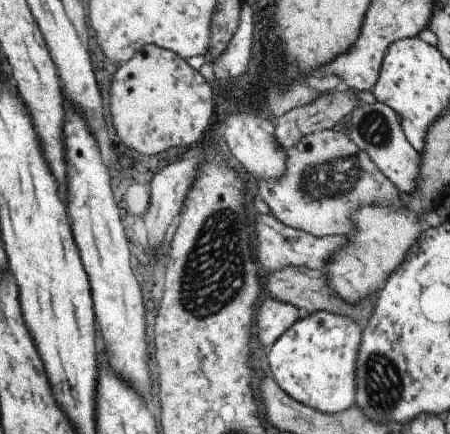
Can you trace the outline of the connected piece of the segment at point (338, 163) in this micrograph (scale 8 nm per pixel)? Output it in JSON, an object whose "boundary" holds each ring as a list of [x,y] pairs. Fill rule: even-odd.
{"boundary":[[[328,129],[306,135],[287,150],[287,155],[283,177],[273,179],[273,181],[257,179],[257,187],[259,187],[257,193],[271,209],[270,215],[293,229],[319,237],[337,235],[337,233],[345,235],[353,231],[349,215],[355,213],[357,207],[365,203],[387,203],[395,207],[401,205],[397,187],[387,177],[381,175],[381,171],[377,169],[377,165],[371,161],[369,155],[351,141],[344,129]]]}

